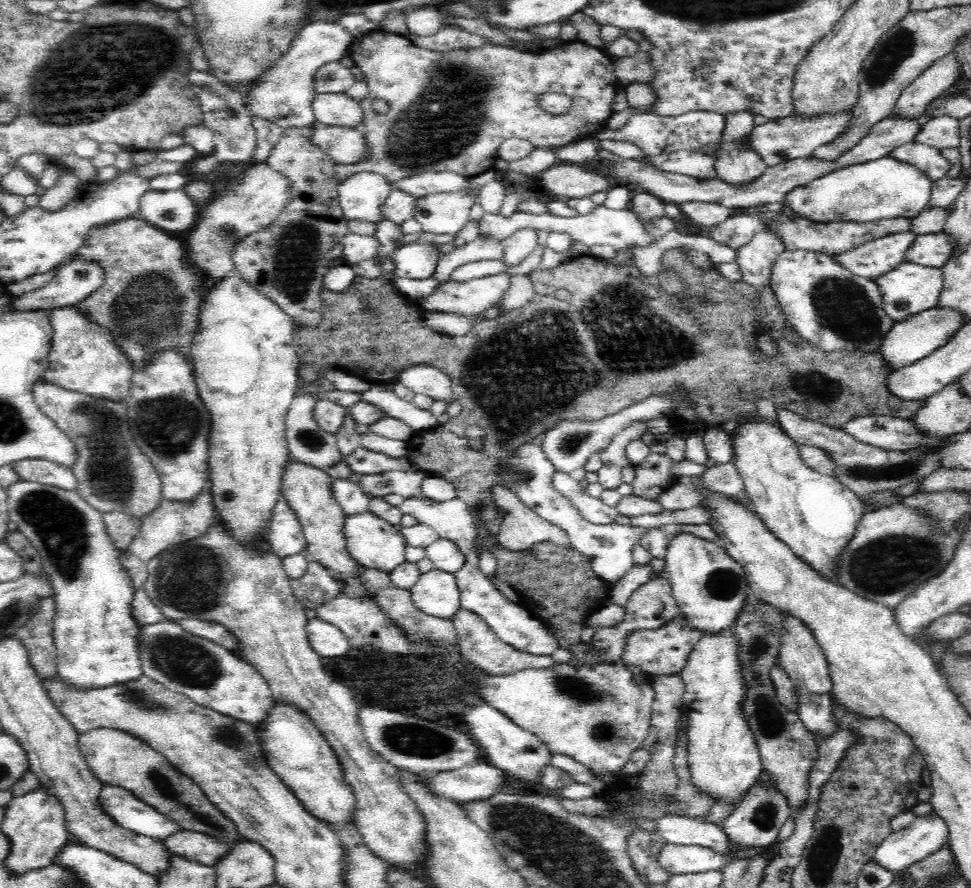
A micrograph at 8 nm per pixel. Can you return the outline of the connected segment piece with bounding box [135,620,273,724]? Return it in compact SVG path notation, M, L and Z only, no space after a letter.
M162 620L156 624L143 626L135 636L135 643L142 674L173 692L188 696L196 704L253 724L264 720L269 708L272 707L273 693L270 684L251 664L234 653L234 650L186 631L182 623Z

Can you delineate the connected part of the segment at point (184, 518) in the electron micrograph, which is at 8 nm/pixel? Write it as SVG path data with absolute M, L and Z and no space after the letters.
M208 491L191 507L187 504L173 503L165 499L158 511L152 512L148 518L142 520L139 531L131 545L117 556L117 563L121 566L133 592L135 593L143 588L147 579L147 564L151 558L159 555L160 552L173 544L206 536L210 532L210 528L217 525L217 521Z

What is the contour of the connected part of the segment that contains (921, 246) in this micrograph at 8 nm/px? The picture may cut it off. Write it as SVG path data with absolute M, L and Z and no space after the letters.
M942 232L936 235L918 236L908 246L901 258L901 264L916 264L916 267L942 269L949 262L948 239Z

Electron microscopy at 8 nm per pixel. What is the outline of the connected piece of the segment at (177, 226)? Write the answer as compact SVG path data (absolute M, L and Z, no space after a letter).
M184 188L164 192L147 190L140 197L137 216L160 231L184 239L201 224L204 210L206 206L192 199Z

